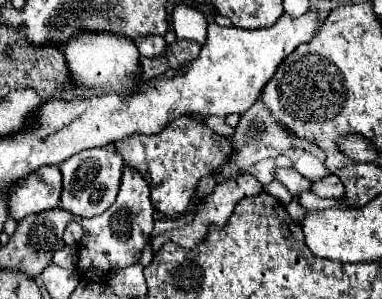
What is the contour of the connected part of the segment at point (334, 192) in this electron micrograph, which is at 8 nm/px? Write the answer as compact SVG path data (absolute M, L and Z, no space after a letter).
M327 175L327 177L323 177L321 181L313 183L311 191L313 191L315 195L319 195L319 197L341 199L341 197L343 197L343 193L345 193L345 187L343 187L343 183L339 181L339 177L337 177L337 175Z

